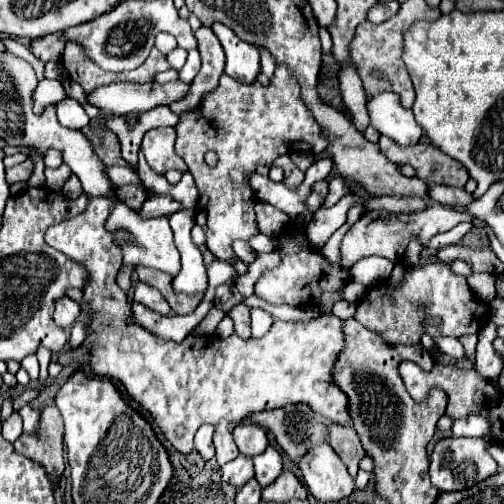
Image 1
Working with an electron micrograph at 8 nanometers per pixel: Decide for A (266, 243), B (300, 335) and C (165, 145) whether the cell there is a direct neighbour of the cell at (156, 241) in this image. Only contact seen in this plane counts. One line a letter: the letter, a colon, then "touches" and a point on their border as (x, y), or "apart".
A: apart
B: touches (106, 218)
C: apart

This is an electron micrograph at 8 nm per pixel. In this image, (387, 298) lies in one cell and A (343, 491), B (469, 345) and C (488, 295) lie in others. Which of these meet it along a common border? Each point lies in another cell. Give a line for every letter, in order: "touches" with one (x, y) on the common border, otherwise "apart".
A: apart
B: touches (468, 334)
C: touches (481, 300)

